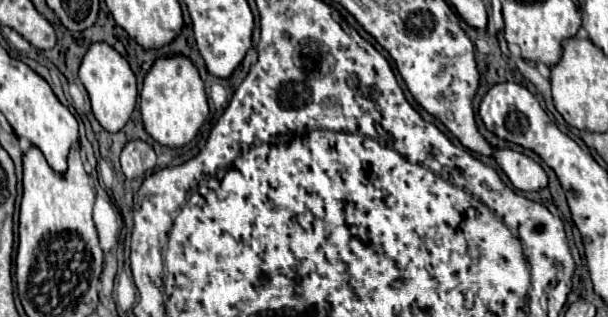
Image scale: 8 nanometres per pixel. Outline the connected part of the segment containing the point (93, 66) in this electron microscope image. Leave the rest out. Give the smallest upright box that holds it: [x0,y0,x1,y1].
[79,41,137,133]

